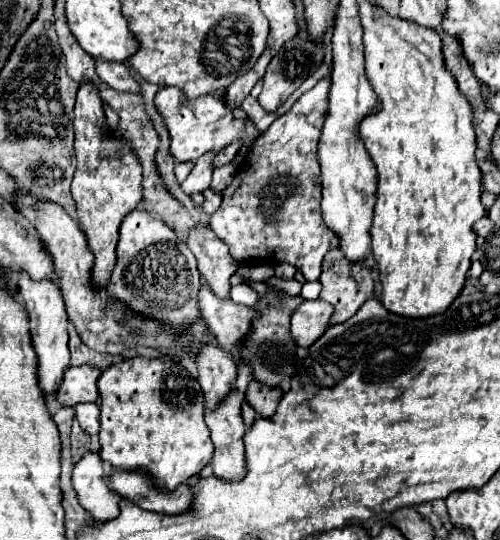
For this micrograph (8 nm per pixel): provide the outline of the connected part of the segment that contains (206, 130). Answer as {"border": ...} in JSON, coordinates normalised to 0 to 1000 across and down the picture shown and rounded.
{"border":[[[330,159],[314,170],[310,193],[314,193],[314,204],[330,215],[330,226],[342,248],[342,285],[358,300],[374,300],[374,296],[390,300],[398,289],[414,281],[442,281],[458,267],[478,259],[486,267],[502,267],[522,252],[522,244],[510,237],[510,230],[498,219],[490,222],[470,219],[454,189],[434,178],[398,178],[382,185],[358,163]]]}

